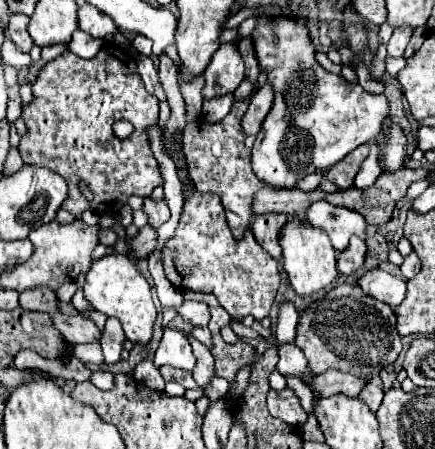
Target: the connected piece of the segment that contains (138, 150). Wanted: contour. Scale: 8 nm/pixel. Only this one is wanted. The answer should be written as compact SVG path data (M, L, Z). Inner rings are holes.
M104 44L104 48L92 60L80 58L74 52L66 50L62 56L42 68L36 82L32 84L32 94L34 100L22 108L22 120L28 128L28 136L20 140L18 150L24 164L46 166L66 180L70 192L68 198L62 202L64 210L72 212L78 218L84 210L114 216L120 212L130 196L146 198L156 186L162 184L158 164L152 156L146 136L146 126L158 122L158 98L148 94L144 82L140 80L136 60L124 48L120 48L118 44ZM118 120L128 120L134 126L134 132L124 140L118 140L112 132L112 124ZM80 182L86 182L88 190L94 196L92 202L88 202L82 194Z

